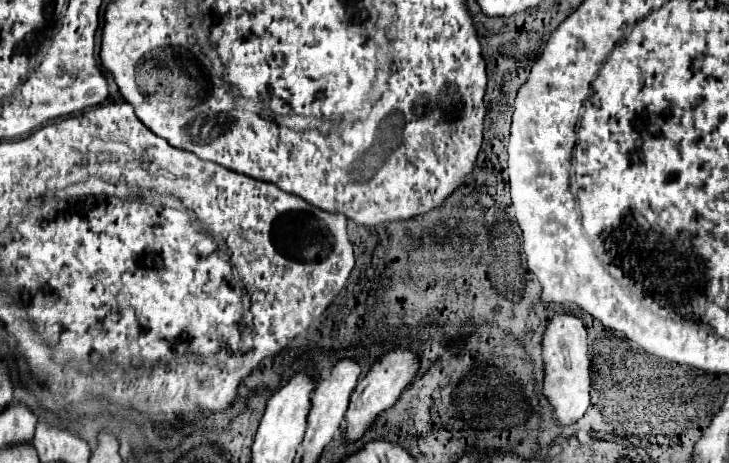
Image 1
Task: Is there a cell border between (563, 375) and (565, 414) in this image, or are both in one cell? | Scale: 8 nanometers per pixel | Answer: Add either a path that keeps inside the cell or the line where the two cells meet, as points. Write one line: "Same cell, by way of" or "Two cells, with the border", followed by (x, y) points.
Same cell, by way of (570, 394)

